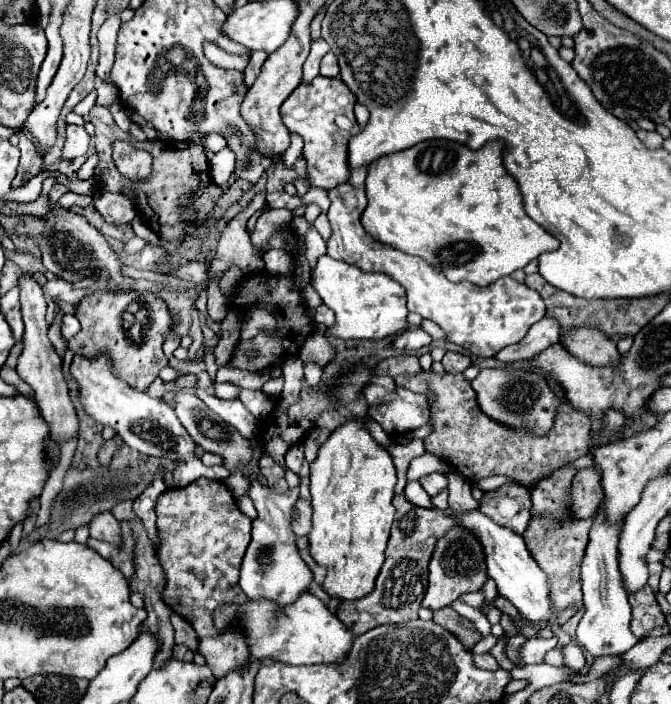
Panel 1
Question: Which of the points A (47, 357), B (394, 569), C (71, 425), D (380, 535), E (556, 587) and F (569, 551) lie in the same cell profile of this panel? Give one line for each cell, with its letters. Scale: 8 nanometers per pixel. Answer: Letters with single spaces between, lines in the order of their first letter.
A C
B
D
E F

